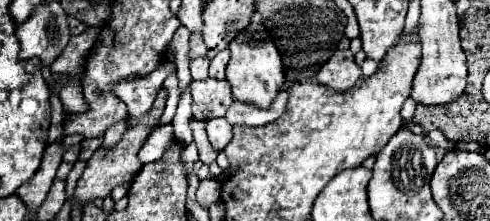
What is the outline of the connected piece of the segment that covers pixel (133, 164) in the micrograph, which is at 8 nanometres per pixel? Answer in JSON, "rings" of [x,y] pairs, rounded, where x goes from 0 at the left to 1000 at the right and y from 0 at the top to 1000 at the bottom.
{"rings":[[[261,602],[249,611],[249,629],[233,656],[233,665],[212,665],[204,656],[192,701],[184,710],[184,729],[176,738],[176,765],[167,783],[167,801],[159,810],[159,846],[155,846],[155,919],[171,928],[196,891],[216,891],[233,846],[241,837],[265,837],[273,792],[286,774],[290,738],[282,719],[282,683],[290,656],[273,656],[273,638],[261,638]]]}

